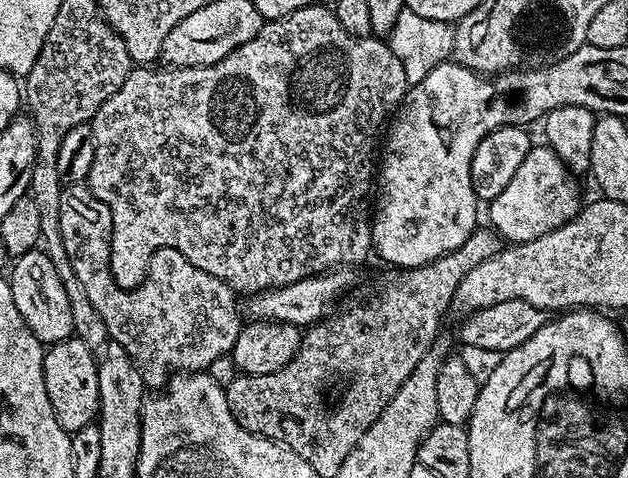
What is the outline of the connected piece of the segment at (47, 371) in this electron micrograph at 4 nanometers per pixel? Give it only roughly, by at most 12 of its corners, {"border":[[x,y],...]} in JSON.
{"border":[[71,336],[47,345],[44,388],[71,435],[97,419],[95,351]]}

